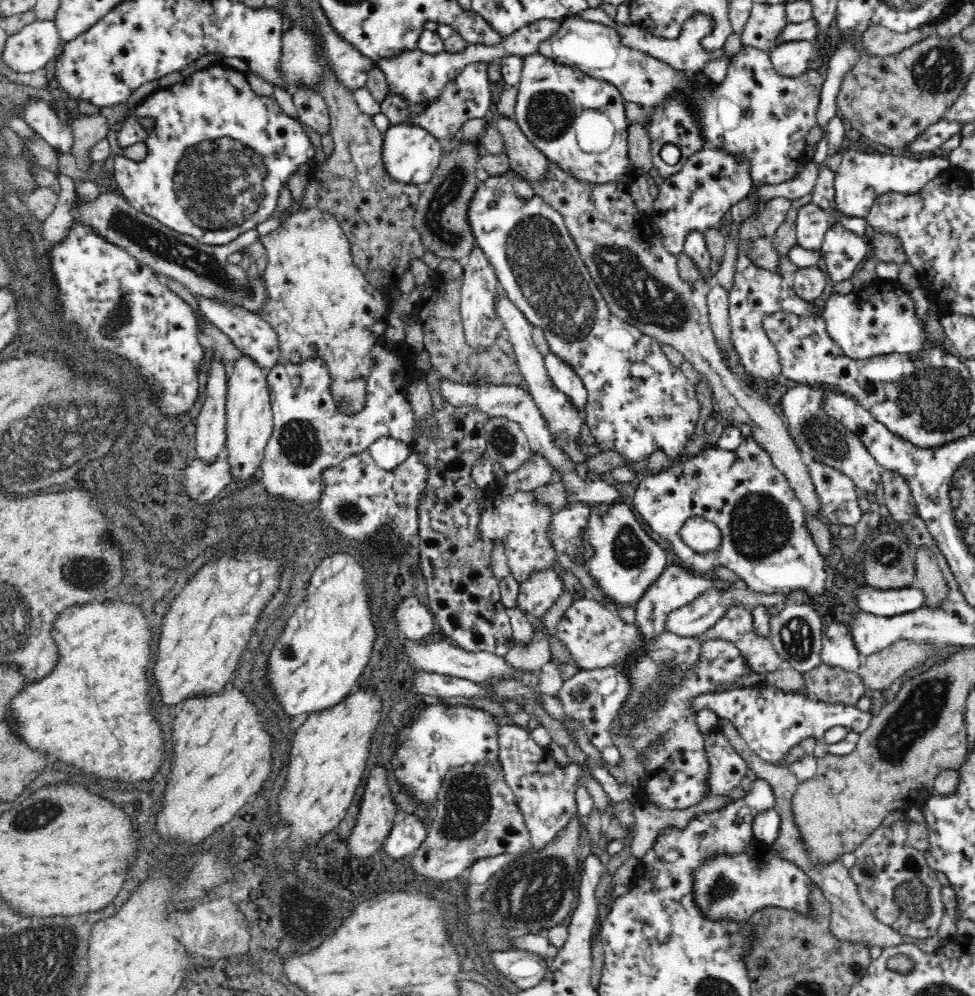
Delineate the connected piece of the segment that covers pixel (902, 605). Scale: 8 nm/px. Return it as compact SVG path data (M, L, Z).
M915 585L892 590L865 586L854 592L864 612L881 617L898 616L928 606L928 595Z

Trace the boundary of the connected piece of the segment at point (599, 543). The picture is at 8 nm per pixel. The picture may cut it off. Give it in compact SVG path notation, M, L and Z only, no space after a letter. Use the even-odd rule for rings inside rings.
M625 503L596 504L589 515L587 535L592 548L589 574L616 604L633 606L668 564L666 550L644 532L634 508Z

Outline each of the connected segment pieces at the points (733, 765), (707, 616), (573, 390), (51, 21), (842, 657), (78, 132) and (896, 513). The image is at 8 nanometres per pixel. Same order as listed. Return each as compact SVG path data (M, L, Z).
M717 730L712 736L705 738L705 742L711 763L712 791L714 795L728 795L740 786L748 765L722 732Z
M708 593L691 605L682 609L670 610L661 618L661 628L683 637L699 636L720 618L721 611L731 598Z
M549 350L548 354L543 356L543 361L548 370L548 375L550 375L556 386L566 394L570 394L575 402L583 407L588 389L582 383L580 375L576 373L576 368L570 366L567 359L560 358L560 355L556 354L554 350Z
M34 18L8 35L4 59L14 69L28 72L58 58L65 42L54 18Z
M836 621L826 628L823 636L823 662L837 664L856 673L861 658L850 623Z
M102 113L75 115L71 127L75 136L75 143L71 151L78 160L78 166L84 171L91 162L86 152L106 137L109 129L108 120Z
M883 470L881 482L884 489L883 501L890 510L894 525L895 522L909 520L918 514L916 506L911 500L908 484L900 475Z

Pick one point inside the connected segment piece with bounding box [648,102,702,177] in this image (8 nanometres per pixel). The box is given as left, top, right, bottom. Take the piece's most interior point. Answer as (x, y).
(672, 125)

